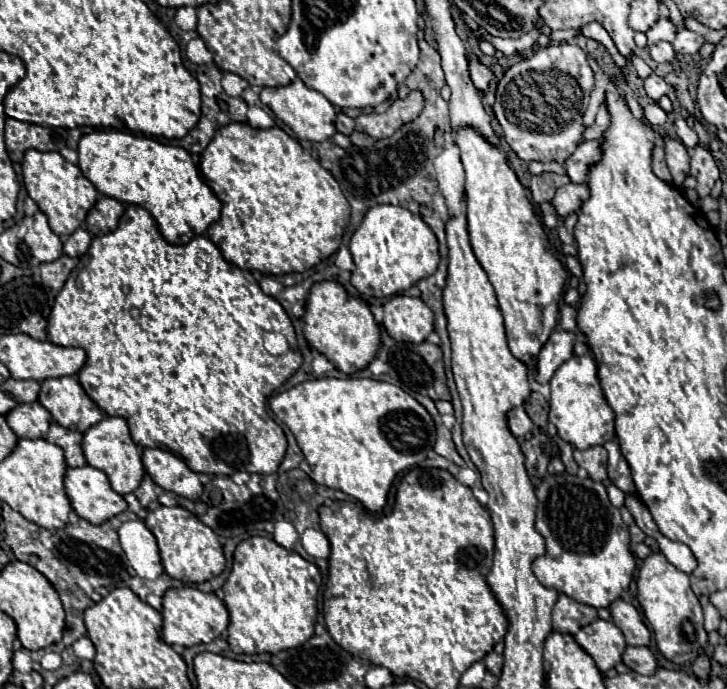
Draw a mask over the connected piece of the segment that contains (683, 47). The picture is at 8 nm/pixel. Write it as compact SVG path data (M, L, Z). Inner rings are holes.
M679 30L677 32L677 38L675 38L675 42L673 42L673 46L675 46L675 50L679 52L679 54L697 54L699 52L699 48L701 48L701 44L703 44L705 40L699 36L699 34L695 34L695 32L691 32L691 30Z

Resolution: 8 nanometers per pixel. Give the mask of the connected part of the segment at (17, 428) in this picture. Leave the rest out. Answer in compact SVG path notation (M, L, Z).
M39 402L19 404L5 418L19 438L45 438L53 420L53 416Z

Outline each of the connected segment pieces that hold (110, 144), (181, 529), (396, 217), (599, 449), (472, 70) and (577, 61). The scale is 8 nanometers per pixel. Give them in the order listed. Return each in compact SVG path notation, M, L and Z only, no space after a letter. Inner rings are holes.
M107 130L107 132L91 132L79 140L79 168L93 182L93 186L119 202L139 204L143 206L157 222L163 238L171 244L187 244L195 236L205 234L209 224L217 222L217 216L221 214L221 202L217 196L213 196L213 190L205 184L201 178L199 168L195 166L191 154L185 148L161 144L147 136L135 136L129 132L119 130Z
M159 506L157 510L147 514L145 524L157 538L163 568L171 578L181 580L185 584L201 584L219 576L225 570L227 562L217 534L189 510L181 506L173 506L173 508Z
M377 204L367 210L361 228L349 242L355 270L351 284L363 296L389 298L409 290L417 280L431 276L439 264L437 238L423 218L407 208L393 204Z
M591 446L587 450L573 450L575 462L579 464L579 468L589 472L589 478L603 482L607 480L607 450L603 446Z
M469 54L467 60L469 60L469 76L471 76L475 88L481 90L481 92L485 92L489 88L491 80L493 80L491 68L485 66L485 64L481 64L481 60L477 56L473 56L473 54Z
M549 44L547 48L541 48L535 52L535 56L517 62L511 66L501 82L497 84L497 94L495 94L495 118L499 120L505 140L511 146L511 150L525 162L539 160L539 162L565 162L581 144L583 144L583 114L587 110L587 98L593 92L595 86L595 76L593 70L587 62L587 54L577 46L577 44Z

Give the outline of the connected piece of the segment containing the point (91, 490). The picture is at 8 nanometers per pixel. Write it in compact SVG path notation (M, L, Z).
M91 466L69 468L65 490L73 510L91 524L103 524L127 508L125 498L111 488L105 472Z

